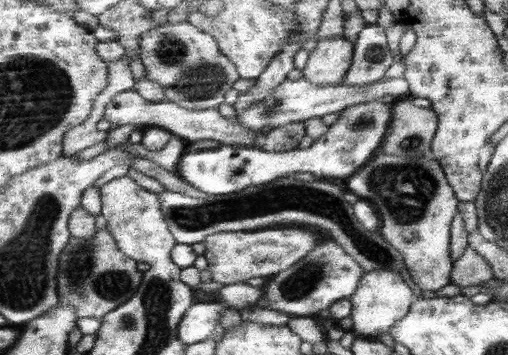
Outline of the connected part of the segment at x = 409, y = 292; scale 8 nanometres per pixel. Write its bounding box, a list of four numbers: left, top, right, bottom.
[352,269,418,339]

